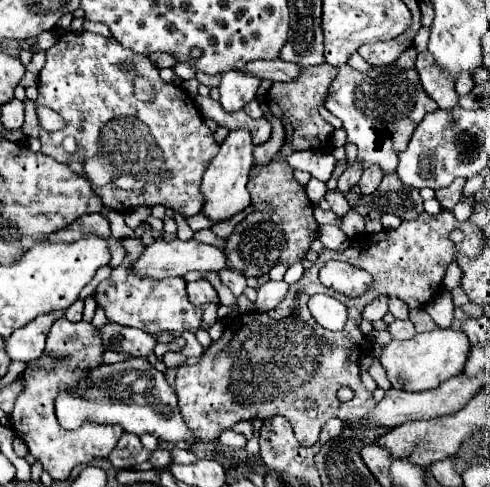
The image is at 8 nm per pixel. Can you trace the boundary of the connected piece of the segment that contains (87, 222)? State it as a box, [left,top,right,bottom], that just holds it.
[49,212,111,240]

